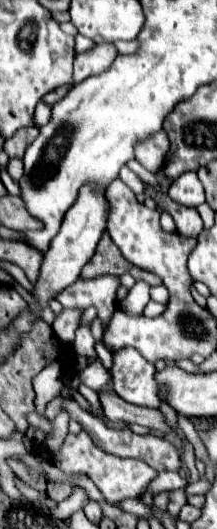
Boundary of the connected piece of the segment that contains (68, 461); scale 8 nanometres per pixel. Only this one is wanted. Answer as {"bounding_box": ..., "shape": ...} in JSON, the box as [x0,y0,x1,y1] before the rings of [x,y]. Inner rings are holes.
{"bounding_box":[49,431,157,507],"shape":[[[85,431],[79,435],[69,433],[67,435],[67,447],[59,447],[59,451],[55,451],[49,461],[67,475],[83,473],[83,475],[91,477],[91,481],[101,491],[103,499],[113,507],[119,507],[121,501],[125,501],[125,499],[141,499],[143,493],[147,491],[147,485],[157,477],[157,471],[153,471],[153,467],[149,467],[143,461],[121,459],[121,457],[115,457],[115,455],[101,451],[99,447],[93,445],[91,437]]]}

